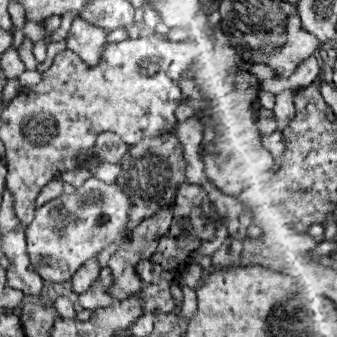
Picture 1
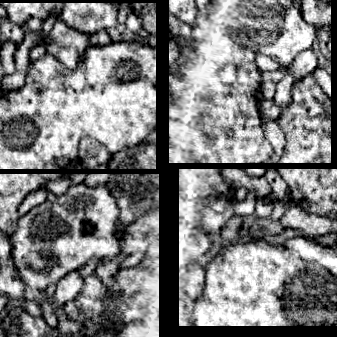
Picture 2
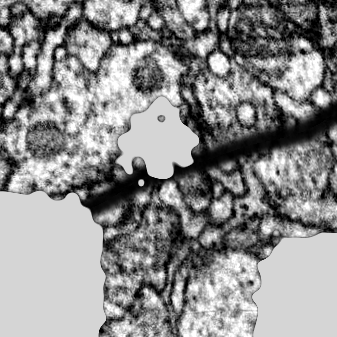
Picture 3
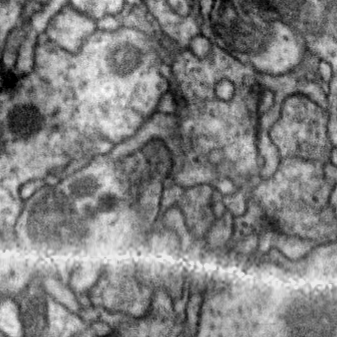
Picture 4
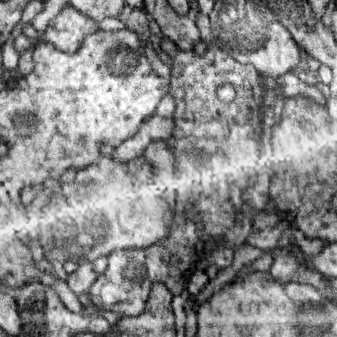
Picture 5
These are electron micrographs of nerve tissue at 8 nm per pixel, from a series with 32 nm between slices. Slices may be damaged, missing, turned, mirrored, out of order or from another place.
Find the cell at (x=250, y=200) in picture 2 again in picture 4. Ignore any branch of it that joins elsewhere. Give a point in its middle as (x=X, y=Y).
(x=219, y=236)

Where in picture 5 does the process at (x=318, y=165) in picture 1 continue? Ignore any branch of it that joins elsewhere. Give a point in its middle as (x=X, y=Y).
(x=314, y=196)

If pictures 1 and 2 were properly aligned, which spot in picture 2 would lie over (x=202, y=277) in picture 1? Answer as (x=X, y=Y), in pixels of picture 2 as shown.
(x=210, y=250)

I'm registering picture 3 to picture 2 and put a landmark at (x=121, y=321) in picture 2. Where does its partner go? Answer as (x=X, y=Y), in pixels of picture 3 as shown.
(x=126, y=295)

